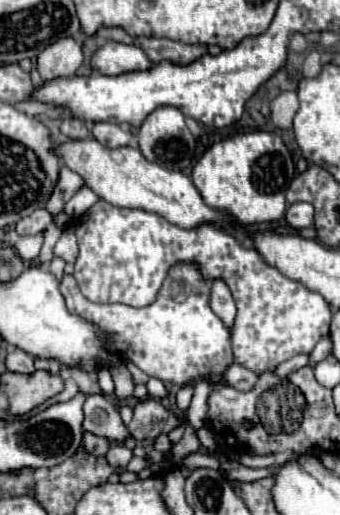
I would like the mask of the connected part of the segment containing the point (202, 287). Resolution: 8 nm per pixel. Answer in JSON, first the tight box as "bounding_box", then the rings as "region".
{"bounding_box":[61,263,233,385],"region":[[[197,263],[173,265],[155,301],[147,307],[93,303],[81,295],[77,281],[67,275],[61,281],[61,293],[73,313],[113,335],[107,343],[111,351],[117,351],[125,361],[133,361],[149,377],[185,385],[195,379],[215,379],[233,363],[231,333],[209,307],[209,281],[201,275]]]}

